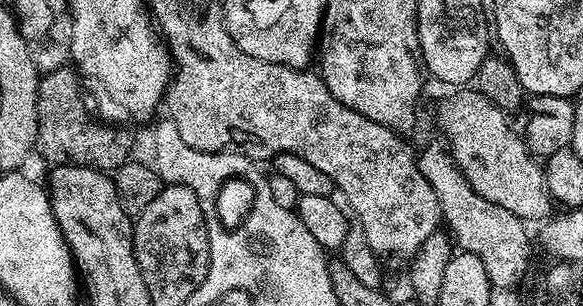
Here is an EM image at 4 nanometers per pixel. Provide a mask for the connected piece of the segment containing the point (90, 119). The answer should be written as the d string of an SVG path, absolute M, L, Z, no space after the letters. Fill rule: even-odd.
M70 64L40 76L37 91L37 153L51 161L52 166L80 165L104 171L120 169L127 161L132 160L131 148L135 141L129 130L106 125L87 110L79 81L81 82L80 74Z

